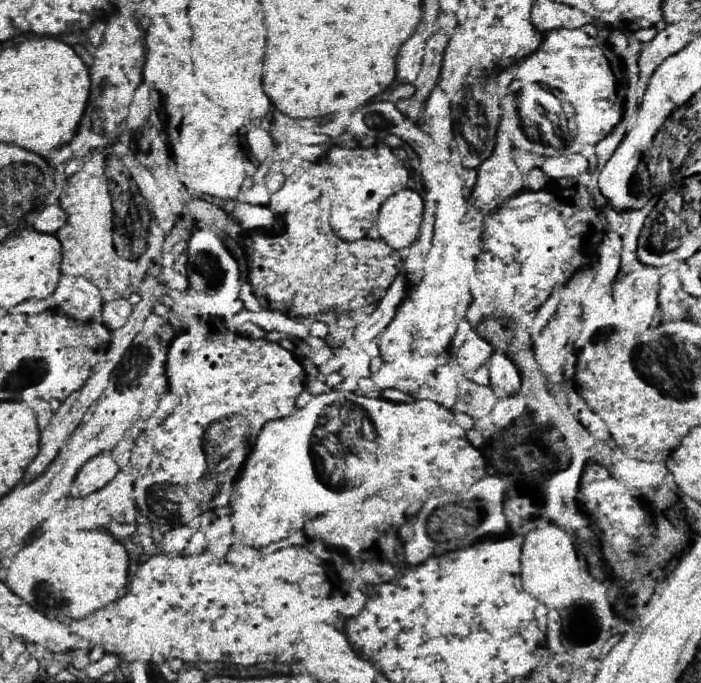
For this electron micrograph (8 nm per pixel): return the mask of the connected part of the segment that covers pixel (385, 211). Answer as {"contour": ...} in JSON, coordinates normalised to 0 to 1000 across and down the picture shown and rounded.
{"contour":[[[578,274],[555,288],[538,318],[538,338],[544,350],[566,367],[581,365],[598,341],[603,315],[603,291],[592,277]]]}

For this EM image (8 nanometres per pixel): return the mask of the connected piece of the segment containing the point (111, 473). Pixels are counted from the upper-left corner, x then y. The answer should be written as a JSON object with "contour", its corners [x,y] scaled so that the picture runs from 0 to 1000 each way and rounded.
{"contour":[[[155,660],[141,663],[116,684],[116,690],[110,693],[110,698],[98,716],[98,725],[101,728],[124,725],[124,722],[147,713],[150,707],[155,707],[167,693],[170,693],[170,681],[164,678],[161,666]]]}

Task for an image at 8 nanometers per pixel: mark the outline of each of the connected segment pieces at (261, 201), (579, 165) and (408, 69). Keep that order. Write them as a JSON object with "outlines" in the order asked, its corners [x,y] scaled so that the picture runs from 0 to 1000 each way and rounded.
{"outlines":[[[[361,271],[355,280],[352,280],[352,294],[355,297],[367,297],[367,300],[384,300],[384,291],[387,291],[387,277],[381,271]]],[[[800,227],[800,230],[783,230],[772,242],[775,253],[786,262],[800,259],[826,259],[832,250],[837,250],[837,233],[832,227]]],[[[589,48],[575,66],[565,86],[565,119],[571,123],[589,123],[603,89],[603,60]]]]}

